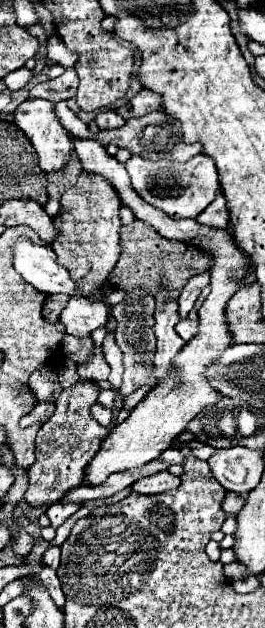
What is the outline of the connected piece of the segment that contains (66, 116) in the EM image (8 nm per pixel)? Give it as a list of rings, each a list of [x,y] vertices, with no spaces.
[[[63,100],[55,104],[55,110],[57,110],[57,116],[59,116],[63,128],[65,128],[71,136],[77,136],[77,138],[91,138],[89,128],[69,110],[69,106],[67,106]]]

